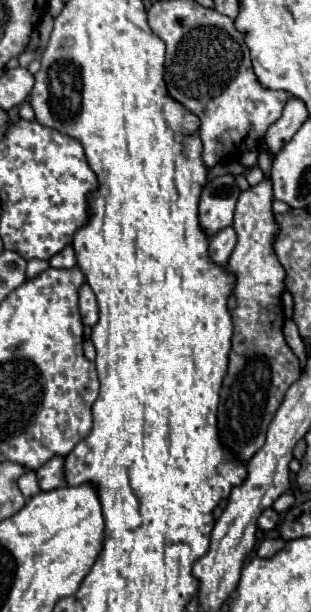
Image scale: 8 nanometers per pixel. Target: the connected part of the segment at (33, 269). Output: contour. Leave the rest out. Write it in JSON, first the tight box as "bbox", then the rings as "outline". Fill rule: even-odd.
{"bbox":[27,260,49,280],"outline":[[[29,260],[27,262],[27,280],[39,276],[41,272],[45,272],[49,268],[49,262],[47,260]]]}

